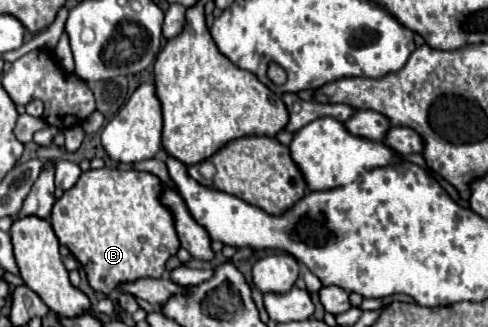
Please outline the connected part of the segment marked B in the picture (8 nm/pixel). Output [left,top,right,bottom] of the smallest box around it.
[51,168,181,295]

